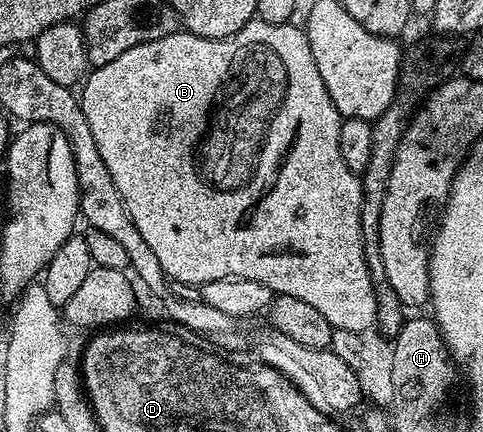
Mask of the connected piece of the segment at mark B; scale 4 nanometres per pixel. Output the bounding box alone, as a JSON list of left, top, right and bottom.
[81,18,378,334]

